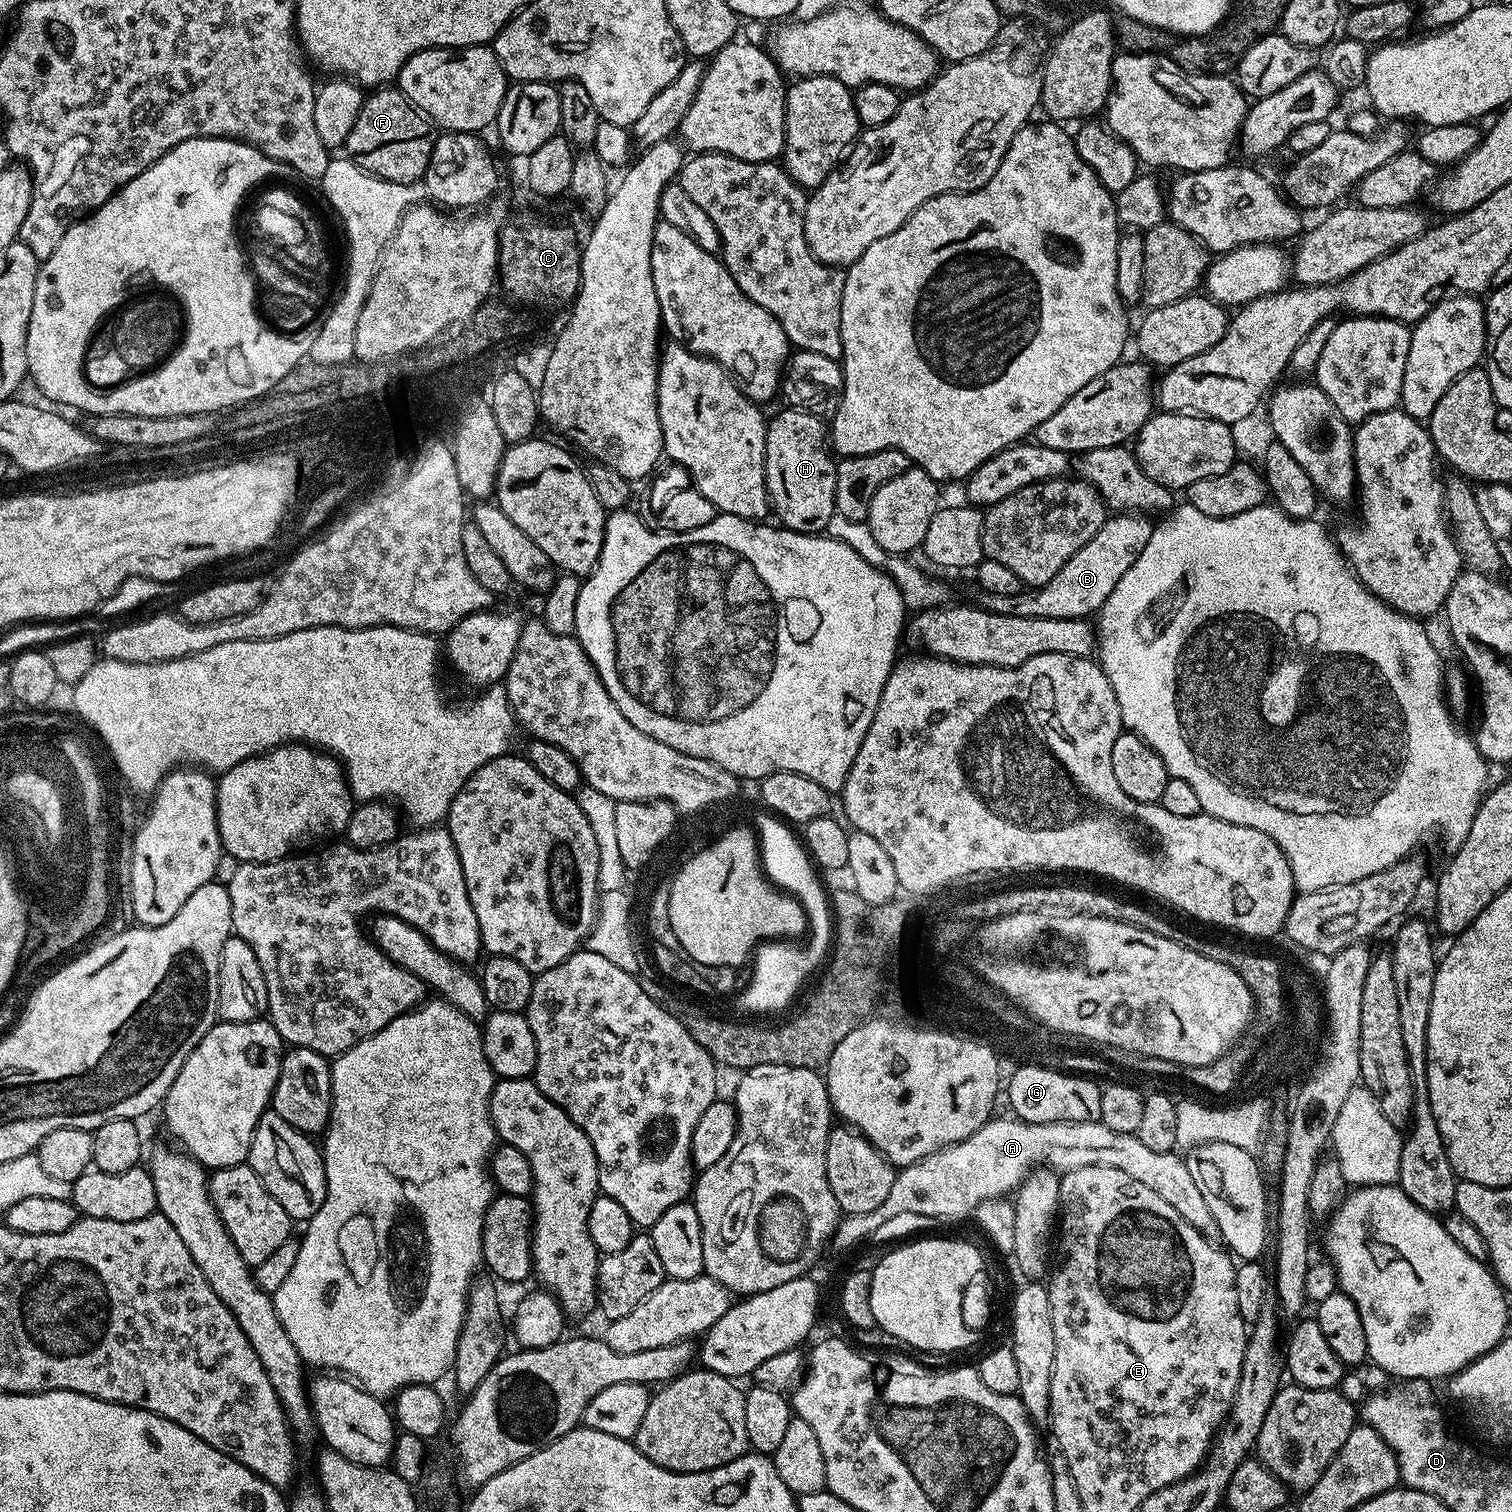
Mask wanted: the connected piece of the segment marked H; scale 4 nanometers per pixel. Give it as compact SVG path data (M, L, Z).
M795 406L785 407L785 412L780 412L776 417L767 421L768 433L766 434L766 478L764 485L768 491L768 502L771 511L776 512L775 519L783 527L792 532L806 532L820 534L827 529L832 515L836 510L836 465L837 457L830 443L830 432L819 420L816 412L806 412Z

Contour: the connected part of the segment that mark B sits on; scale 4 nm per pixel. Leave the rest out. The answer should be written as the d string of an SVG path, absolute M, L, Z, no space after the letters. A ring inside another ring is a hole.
M1144 514L1109 515L1102 530L1098 530L1098 534L1094 534L1094 538L1090 538L1090 542L1086 542L1086 546L1082 546L1082 550L1078 550L1078 554L1074 554L1074 558L1070 558L1070 562L1066 562L1066 566L1062 566L1062 570L1058 570L1058 574L1054 574L1054 578L1050 578L1042 588L1022 590L1017 596L985 595L983 607L998 614L1034 618L1083 620L1095 617L1100 607L1111 598L1122 574L1126 574L1126 570L1138 562L1138 554L1146 550L1146 542L1150 542L1154 527L1153 521L1148 520L1151 519Z

